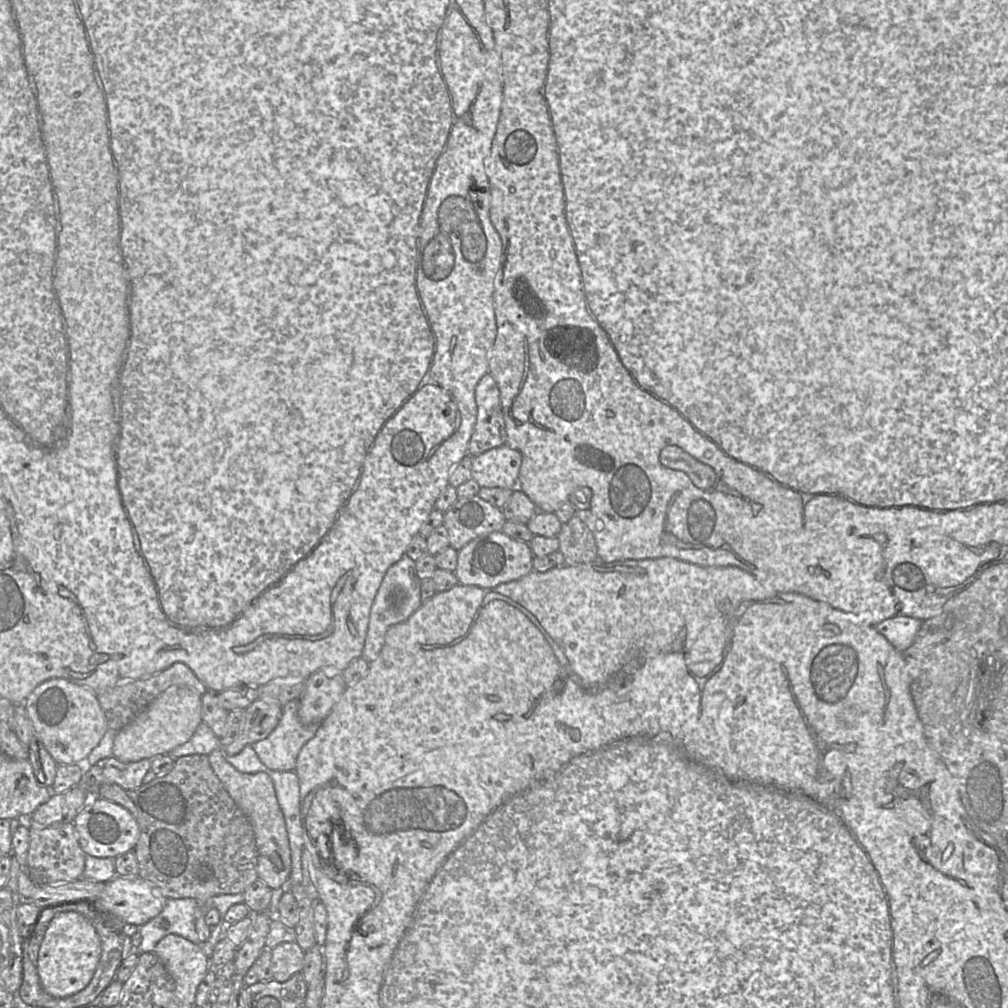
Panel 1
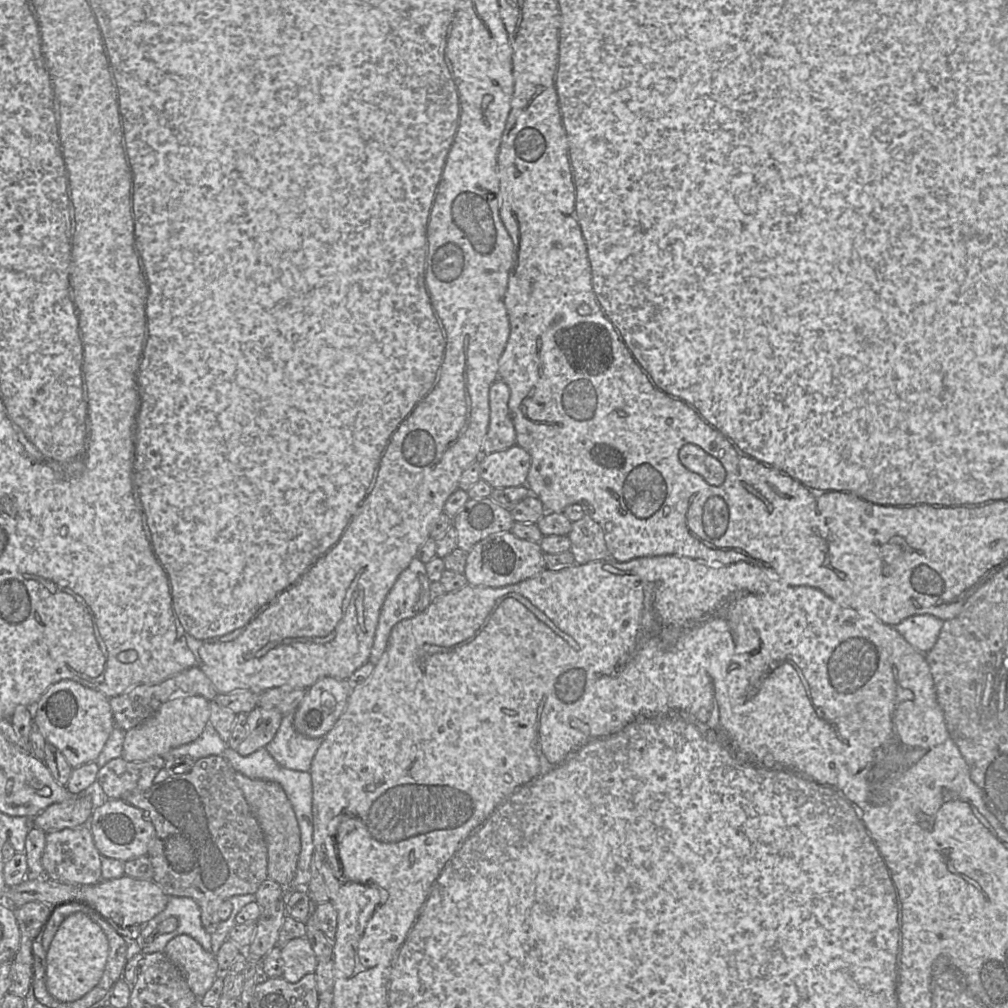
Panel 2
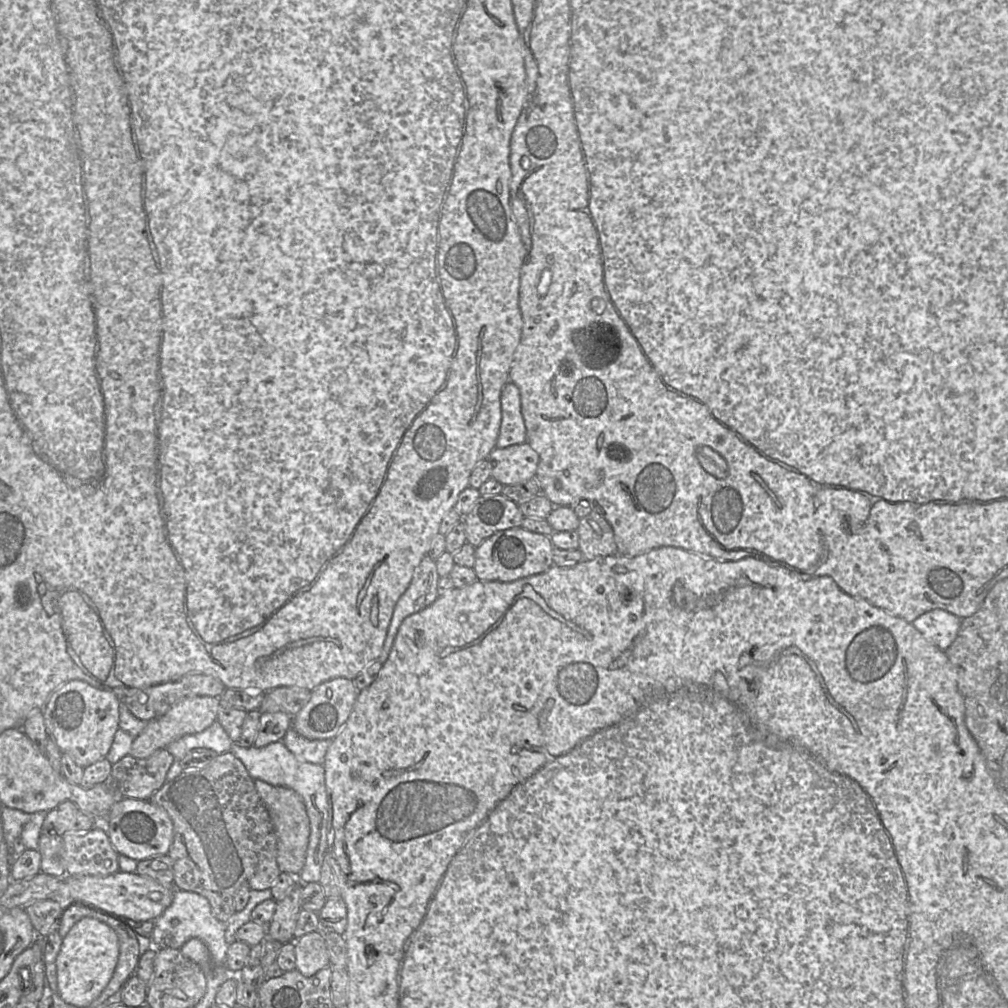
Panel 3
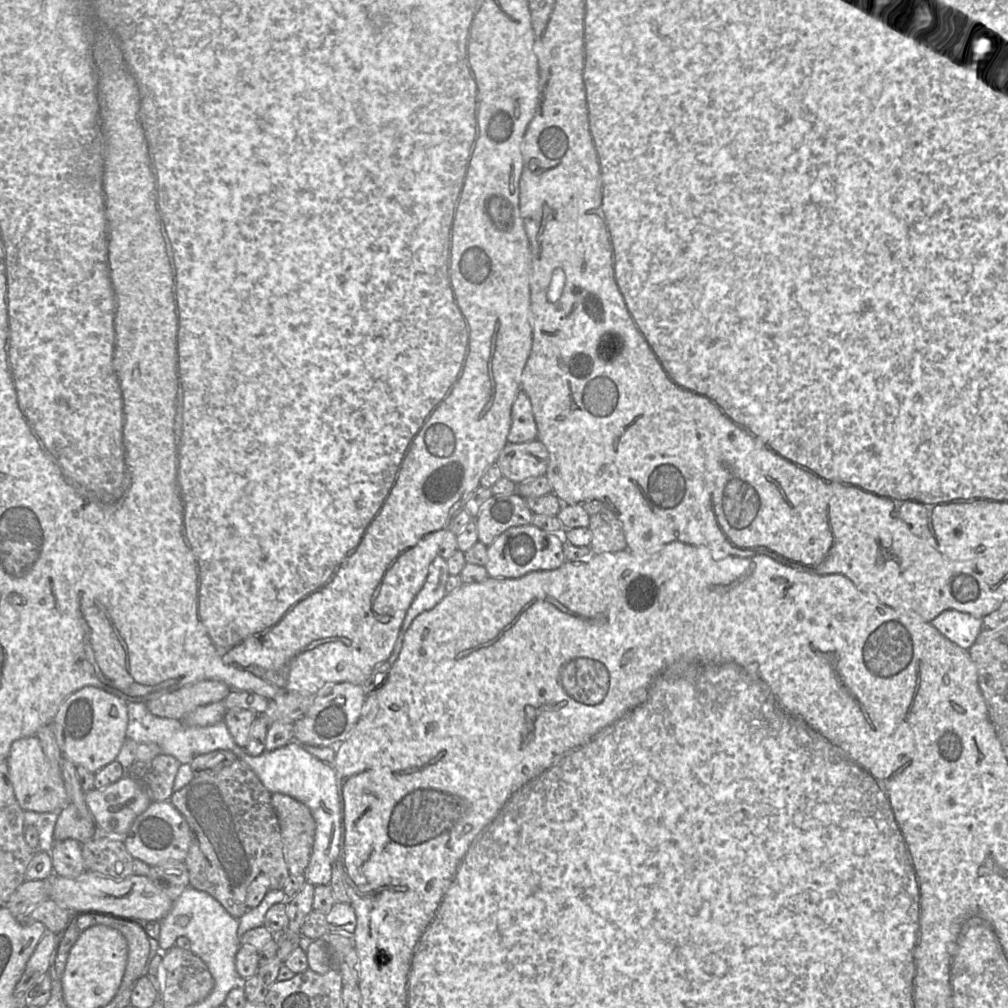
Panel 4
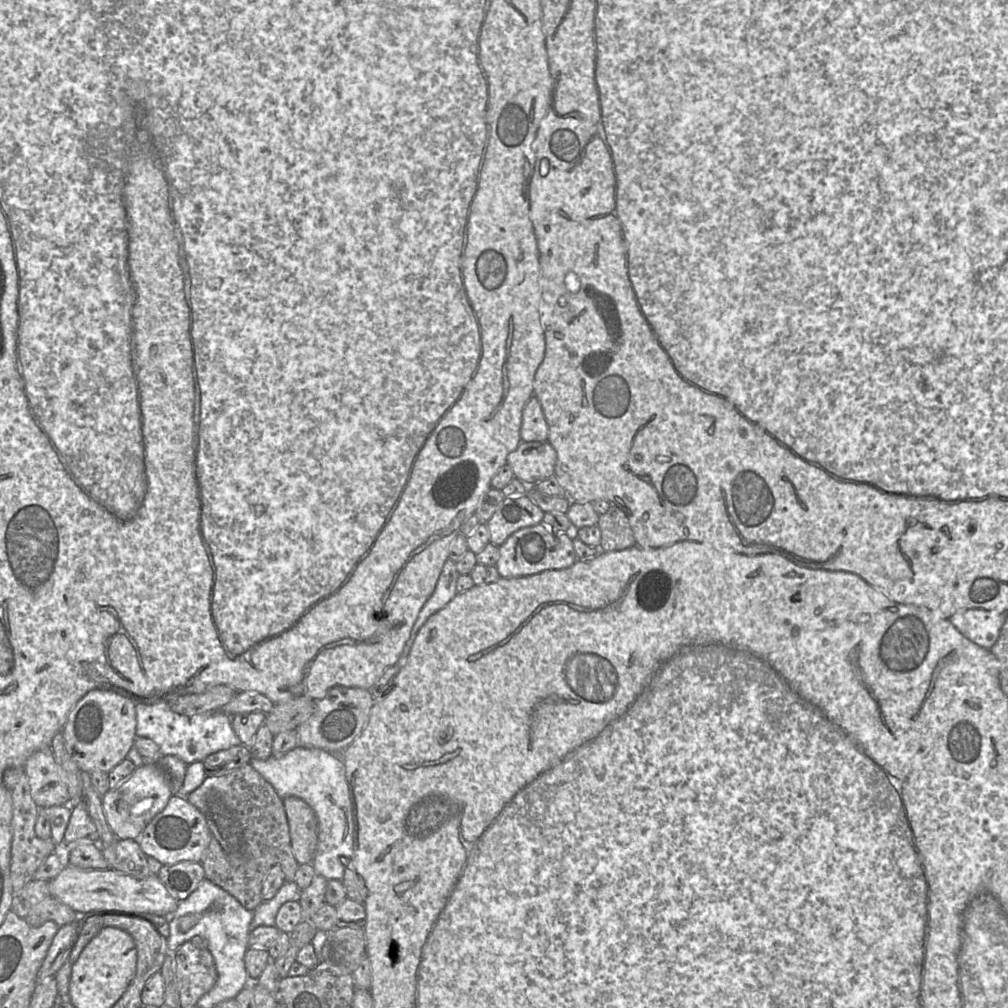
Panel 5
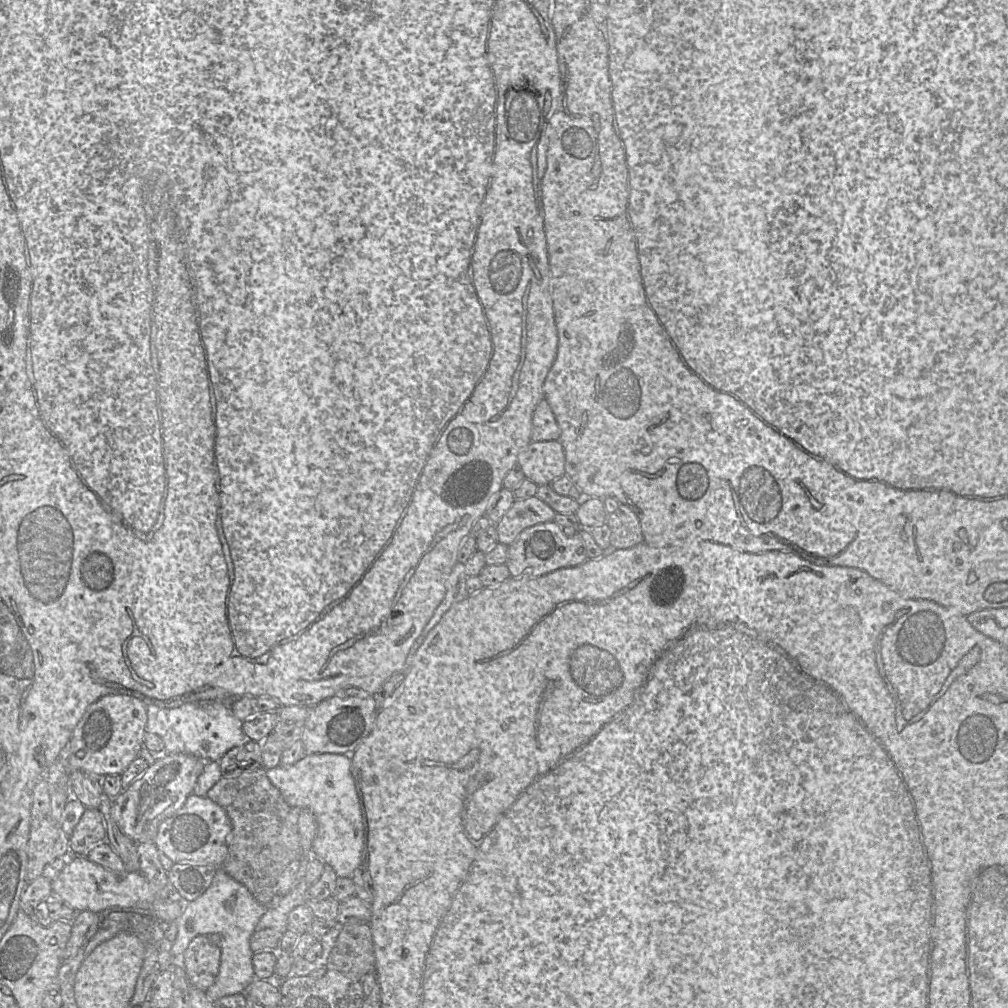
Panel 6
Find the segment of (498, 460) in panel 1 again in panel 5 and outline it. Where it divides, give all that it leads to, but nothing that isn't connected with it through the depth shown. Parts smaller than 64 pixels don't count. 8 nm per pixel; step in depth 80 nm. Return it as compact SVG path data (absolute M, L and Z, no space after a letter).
M522 441L509 453L506 465L510 466L514 477L528 486L555 474L557 453L548 441Z

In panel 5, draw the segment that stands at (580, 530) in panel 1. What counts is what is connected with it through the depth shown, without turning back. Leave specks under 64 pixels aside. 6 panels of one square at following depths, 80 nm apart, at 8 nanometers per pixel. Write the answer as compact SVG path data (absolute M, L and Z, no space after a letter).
M612 505L606 513L600 515L597 526L601 531L601 542L599 547L601 552L620 551L636 545L628 515L618 506Z

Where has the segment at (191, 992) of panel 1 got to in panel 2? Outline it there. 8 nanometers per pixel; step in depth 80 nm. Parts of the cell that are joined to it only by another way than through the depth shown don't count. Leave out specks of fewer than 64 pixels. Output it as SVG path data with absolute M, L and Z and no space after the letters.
M182 934L172 938L163 952L183 970L197 998L201 998L220 977L215 954L205 950L191 936Z

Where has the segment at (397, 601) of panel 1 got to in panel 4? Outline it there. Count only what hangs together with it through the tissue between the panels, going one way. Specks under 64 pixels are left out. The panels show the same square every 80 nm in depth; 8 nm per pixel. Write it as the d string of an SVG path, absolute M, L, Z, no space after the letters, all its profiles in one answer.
M437 555L429 567L425 583L407 610L399 634L404 635L412 621L421 613L434 608L447 594L449 577L446 559Z

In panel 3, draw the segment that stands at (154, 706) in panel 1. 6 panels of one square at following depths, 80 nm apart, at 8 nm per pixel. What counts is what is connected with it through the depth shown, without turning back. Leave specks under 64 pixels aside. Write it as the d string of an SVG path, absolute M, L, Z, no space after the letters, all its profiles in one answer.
M193 696L179 701L164 715L147 722L144 730L133 739L130 755L135 759L146 759L183 736L203 732L217 721L219 707L219 698L210 696Z

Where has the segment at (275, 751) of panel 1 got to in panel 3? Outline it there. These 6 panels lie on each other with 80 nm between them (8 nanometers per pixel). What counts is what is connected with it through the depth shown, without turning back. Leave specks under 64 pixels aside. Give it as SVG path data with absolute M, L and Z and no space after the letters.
M293 728L287 730L282 743L302 762L322 765L331 740L309 740Z

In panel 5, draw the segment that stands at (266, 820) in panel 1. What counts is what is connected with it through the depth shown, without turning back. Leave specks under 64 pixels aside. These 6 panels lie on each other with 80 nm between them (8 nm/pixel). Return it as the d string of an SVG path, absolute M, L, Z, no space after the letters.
M296 797L283 799L286 811L291 847L299 864L310 864L318 841L318 822L314 811L303 800Z

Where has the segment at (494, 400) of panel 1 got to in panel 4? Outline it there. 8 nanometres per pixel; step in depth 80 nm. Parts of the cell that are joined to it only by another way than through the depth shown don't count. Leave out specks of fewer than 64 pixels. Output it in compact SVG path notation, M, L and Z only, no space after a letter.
M522 389L511 409L511 426L507 436L509 443L523 443L537 439L538 429L529 396Z

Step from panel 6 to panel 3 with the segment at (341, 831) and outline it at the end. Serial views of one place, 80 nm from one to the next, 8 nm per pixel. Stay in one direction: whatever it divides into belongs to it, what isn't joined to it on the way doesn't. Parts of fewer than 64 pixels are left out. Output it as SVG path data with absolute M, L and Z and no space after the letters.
M282 741L271 743L263 748L243 748L233 744L230 753L242 762L253 780L260 780L273 786L289 788L301 797L309 818L311 831L305 863L300 874L297 876L297 880L300 884L318 883L321 877L324 858L331 851L334 842L331 807L322 765L299 761Z

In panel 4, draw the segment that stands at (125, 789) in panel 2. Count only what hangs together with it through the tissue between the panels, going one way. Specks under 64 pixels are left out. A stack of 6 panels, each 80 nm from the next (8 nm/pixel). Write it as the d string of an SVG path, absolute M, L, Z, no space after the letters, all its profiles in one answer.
M161 752L149 761L136 760L127 769L127 775L138 780L147 791L152 802L170 799L173 785L181 763L174 757Z

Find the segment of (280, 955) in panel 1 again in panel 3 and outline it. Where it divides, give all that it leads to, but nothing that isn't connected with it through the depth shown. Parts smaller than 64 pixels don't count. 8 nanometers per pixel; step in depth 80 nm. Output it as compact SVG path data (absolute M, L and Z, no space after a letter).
M317 933L306 934L294 941L296 970L306 977L330 966L326 943Z

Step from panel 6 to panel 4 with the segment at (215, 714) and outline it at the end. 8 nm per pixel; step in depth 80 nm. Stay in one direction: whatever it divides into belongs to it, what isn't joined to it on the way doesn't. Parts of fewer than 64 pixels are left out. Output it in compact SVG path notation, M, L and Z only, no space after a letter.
M127 701L128 726L126 736L135 743L156 744L163 753L174 756L181 764L189 764L195 757L217 750L229 750L236 755L243 752L232 735L225 722L206 726L195 727L187 725L184 719L161 718L153 715L142 701Z

